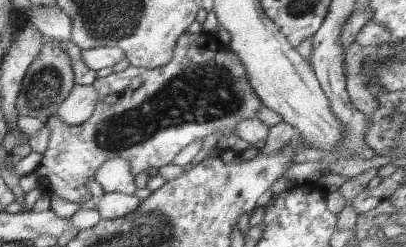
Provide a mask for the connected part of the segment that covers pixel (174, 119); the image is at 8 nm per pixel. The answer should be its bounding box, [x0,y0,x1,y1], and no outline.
[35,33,262,204]

